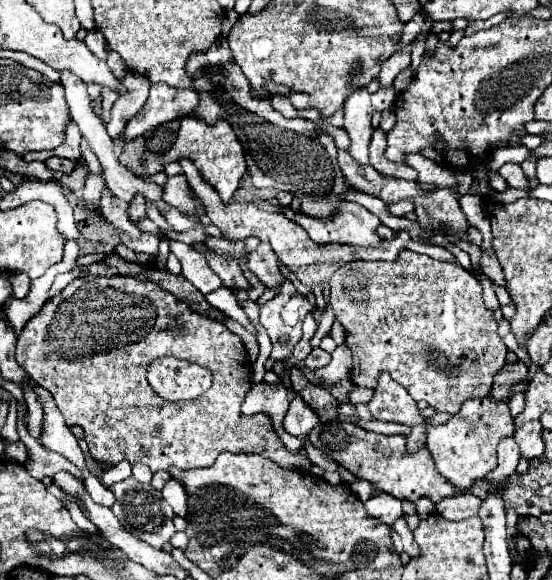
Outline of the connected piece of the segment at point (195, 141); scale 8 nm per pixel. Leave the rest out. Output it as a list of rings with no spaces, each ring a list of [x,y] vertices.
[[[194,112],[164,122],[158,128],[148,130],[146,134],[130,140],[122,150],[120,164],[130,168],[138,176],[148,176],[148,174],[162,172],[168,162],[178,162],[180,158],[190,158],[196,164],[202,178],[218,190],[222,202],[228,202],[232,198],[234,190],[240,184],[240,178],[246,172],[244,150],[238,138],[234,136],[230,124],[226,124],[226,120],[218,120],[218,124],[206,124],[204,120],[198,120]]]

